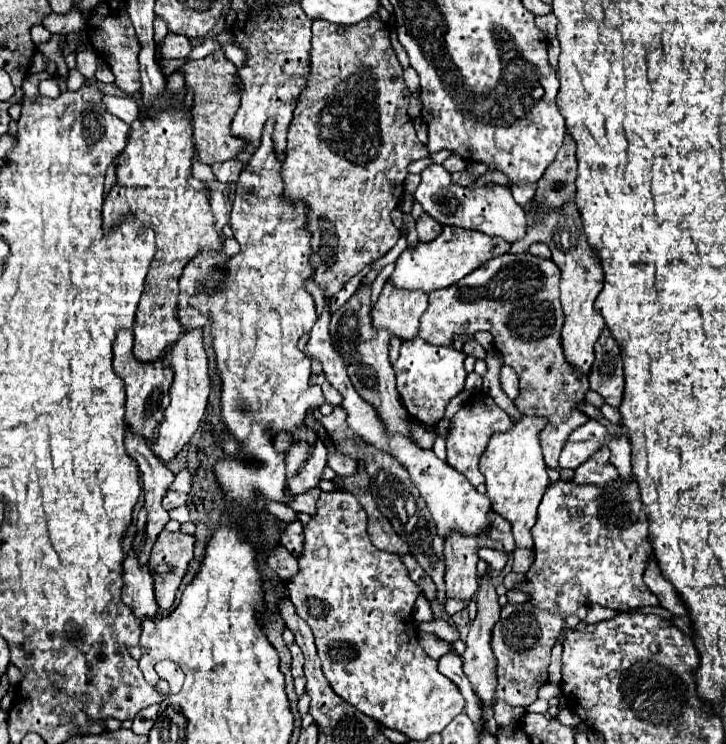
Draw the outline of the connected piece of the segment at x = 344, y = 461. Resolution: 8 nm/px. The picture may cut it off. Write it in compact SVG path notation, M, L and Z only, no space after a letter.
M332 450L328 454L328 466L338 474L338 476L350 476L356 472L356 460L346 456L346 454L340 454L338 450Z

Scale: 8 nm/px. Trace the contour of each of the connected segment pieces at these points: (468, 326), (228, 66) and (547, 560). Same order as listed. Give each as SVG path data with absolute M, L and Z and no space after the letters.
M530 252L524 254L504 254L498 258L492 258L490 262L482 264L478 270L468 274L466 278L458 280L456 284L434 290L428 294L428 310L420 318L420 330L418 336L426 342L432 342L436 346L444 346L452 342L454 334L470 334L478 330L486 330L494 336L494 344L500 350L504 364L514 368L514 372L520 378L520 396L514 400L514 406L526 414L526 416L544 416L550 420L550 426L542 430L542 450L544 450L544 462L548 468L558 470L558 454L564 446L564 440L568 438L570 430L582 426L588 422L586 414L582 414L576 404L582 402L586 390L590 388L586 382L586 374L578 374L574 366L570 366L562 354L562 336L560 330L564 326L564 314L560 306L560 270L552 260L544 260L538 256L532 256Z
M222 50L208 54L202 60L192 60L184 68L186 88L194 94L192 106L192 126L194 126L194 146L202 164L214 164L236 158L246 148L242 138L230 134L230 122L240 106L240 78L236 66L224 56Z
M616 478L614 482L606 484L606 488L564 480L550 484L540 502L538 522L534 524L532 534L536 560L532 568L526 572L526 582L520 584L518 590L530 594L532 596L530 602L534 606L548 608L560 616L576 614L578 606L588 604L600 604L618 612L634 612L644 606L658 606L658 598L650 592L642 578L646 562L654 560L654 550L648 532L648 514L642 510L640 492L634 478L628 480Z

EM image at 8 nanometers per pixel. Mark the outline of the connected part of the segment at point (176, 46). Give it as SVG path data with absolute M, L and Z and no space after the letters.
M166 34L166 38L158 44L158 52L162 58L186 58L190 50L190 42L180 34Z

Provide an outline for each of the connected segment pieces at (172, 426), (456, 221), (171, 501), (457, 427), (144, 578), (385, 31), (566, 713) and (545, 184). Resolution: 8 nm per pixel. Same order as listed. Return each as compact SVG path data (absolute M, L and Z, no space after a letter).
M188 330L172 346L172 352L168 352L164 358L166 358L166 364L174 368L174 382L170 388L172 402L164 412L164 420L158 428L156 440L152 442L146 440L146 444L150 446L150 450L154 450L154 456L166 464L176 458L176 454L182 450L186 442L190 442L190 438L194 436L194 432L198 430L204 418L204 410L206 410L208 394L210 394L210 378L208 378L208 366L206 366L206 352L202 346L202 330Z
M432 164L422 172L422 182L416 190L416 200L422 204L424 212L432 216L442 226L458 226L468 230L478 230L488 236L500 236L508 242L518 242L526 234L526 216L520 204L512 198L506 186L476 186L474 190L458 186L450 172L446 172L440 164Z
M168 490L168 492L164 494L164 498L162 498L162 506L164 506L164 510L172 510L172 508L178 508L178 506L186 504L186 500L188 500L186 494L182 494L182 492L174 492L174 490Z
M484 392L472 394L468 398L468 402L452 418L452 430L450 430L448 440L446 440L446 448L448 448L448 460L446 462L450 466L454 466L454 470L464 474L472 486L480 486L484 482L484 476L478 470L478 458L484 452L484 448L490 440L490 434L492 432L506 432L510 428L510 424L512 424L510 416L502 408L498 408L488 394L484 394Z
M132 550L124 560L124 586L122 586L122 602L134 610L138 620L154 620L158 614L158 606L154 600L154 576L146 566L138 564L136 552Z
M378 14L352 26L314 20L312 34L308 88L298 98L288 130L282 176L286 178L286 194L310 206L308 228L312 232L312 264L316 268L314 282L332 296L398 242L400 230L392 224L390 212L404 196L402 182L408 174L408 164L426 158L428 148L416 138L412 118L408 116L410 90L404 84L402 68L390 44L390 28Z
M570 708L561 709L557 714L556 719L561 724L572 728L575 728L575 726L581 722L581 719L576 712L574 712L574 710L570 710Z
M568 134L562 148L556 154L556 160L546 168L546 174L538 180L536 200L542 204L560 206L570 202L576 194L576 142Z

